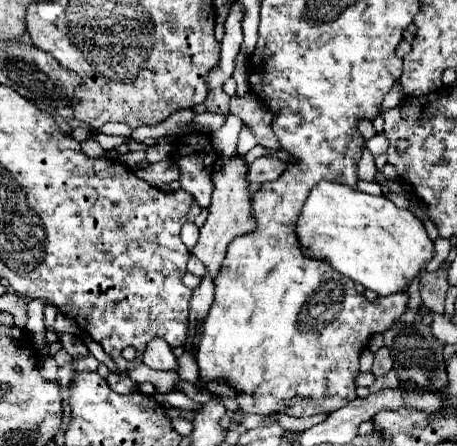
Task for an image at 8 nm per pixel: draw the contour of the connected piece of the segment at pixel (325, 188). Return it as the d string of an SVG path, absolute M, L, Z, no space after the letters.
M322 181L310 191L296 223L296 235L306 257L322 259L338 273L378 295L408 289L410 281L434 255L434 243L426 235L422 219L410 209L398 209L384 195L374 197L330 181Z

